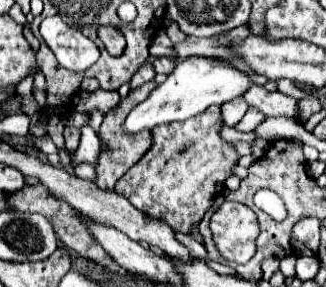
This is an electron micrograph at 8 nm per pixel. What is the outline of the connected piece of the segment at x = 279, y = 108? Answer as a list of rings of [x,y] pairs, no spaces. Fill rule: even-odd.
[[[253,85],[243,97],[245,97],[245,101],[249,105],[257,107],[267,117],[289,117],[289,119],[297,119],[299,117],[297,99],[295,97],[287,97],[287,95],[279,93],[279,91],[271,93],[261,85]]]

